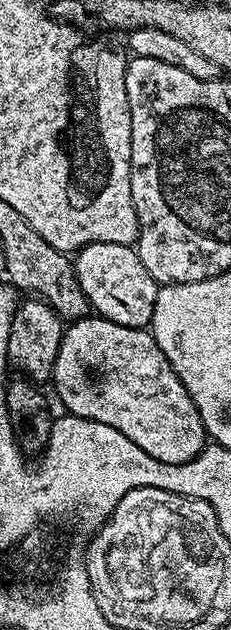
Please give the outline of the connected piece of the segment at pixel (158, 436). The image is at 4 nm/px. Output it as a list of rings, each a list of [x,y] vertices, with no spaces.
[[[89,314],[83,320],[71,321],[64,329],[51,383],[56,384],[56,392],[71,415],[79,420],[114,425],[122,434],[126,434],[126,438],[130,438],[130,442],[134,442],[134,446],[142,446],[142,450],[146,450],[150,458],[158,458],[158,462],[185,464],[206,446],[206,433],[198,406],[194,406],[186,386],[182,386],[178,374],[174,374],[151,331],[118,326],[95,314]]]

